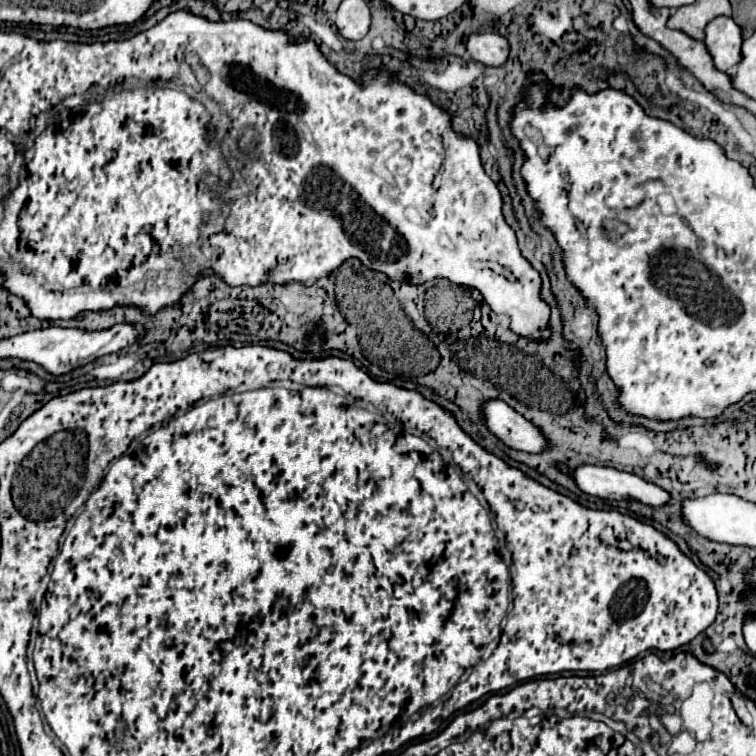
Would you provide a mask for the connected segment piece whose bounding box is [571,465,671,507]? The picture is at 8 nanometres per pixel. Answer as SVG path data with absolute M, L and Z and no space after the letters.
M581 465L575 471L571 471L571 477L587 495L595 495L609 501L637 499L651 507L663 507L671 501L669 491L665 491L663 487L641 479L639 475L619 471L613 467Z

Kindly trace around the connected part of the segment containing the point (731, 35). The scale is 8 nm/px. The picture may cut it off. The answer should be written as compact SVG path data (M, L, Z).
M715 17L705 27L705 47L711 55L715 69L729 73L741 61L741 29L731 17Z

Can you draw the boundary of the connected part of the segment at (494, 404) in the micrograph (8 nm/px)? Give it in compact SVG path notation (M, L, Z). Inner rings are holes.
M497 399L485 401L483 413L487 417L489 431L495 433L505 445L527 453L543 453L549 449L549 439L541 431L541 427L525 419L507 403Z

